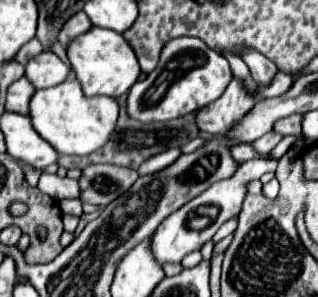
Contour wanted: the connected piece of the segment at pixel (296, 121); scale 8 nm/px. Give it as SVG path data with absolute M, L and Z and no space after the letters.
M288 115L276 123L274 131L280 131L282 135L300 135L302 133L302 115Z

